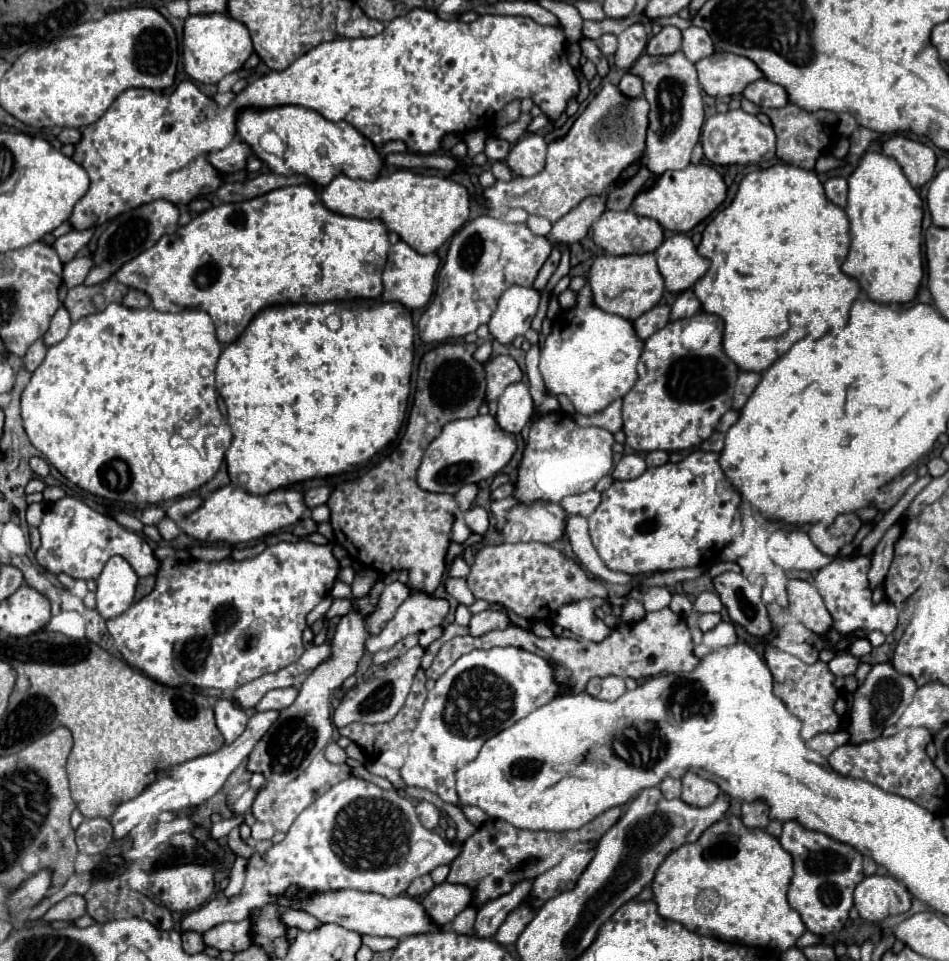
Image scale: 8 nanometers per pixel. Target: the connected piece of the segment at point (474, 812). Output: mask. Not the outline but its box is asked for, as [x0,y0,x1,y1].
[461,806,487,826]

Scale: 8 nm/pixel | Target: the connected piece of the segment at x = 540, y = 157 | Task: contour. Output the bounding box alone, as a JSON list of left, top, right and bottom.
[505,134,547,176]

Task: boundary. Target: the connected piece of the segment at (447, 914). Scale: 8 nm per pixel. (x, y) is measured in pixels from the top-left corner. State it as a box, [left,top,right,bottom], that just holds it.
[423,882,473,928]

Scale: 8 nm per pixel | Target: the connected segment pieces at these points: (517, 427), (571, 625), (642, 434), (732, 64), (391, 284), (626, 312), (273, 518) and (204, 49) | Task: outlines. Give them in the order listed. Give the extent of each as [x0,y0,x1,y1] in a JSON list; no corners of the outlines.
[[497,382,535,434],[553,598,611,642],[623,320,739,452],[699,54,765,98],[383,240,441,310],[589,252,665,320],[179,486,307,542],[183,14,253,84]]

